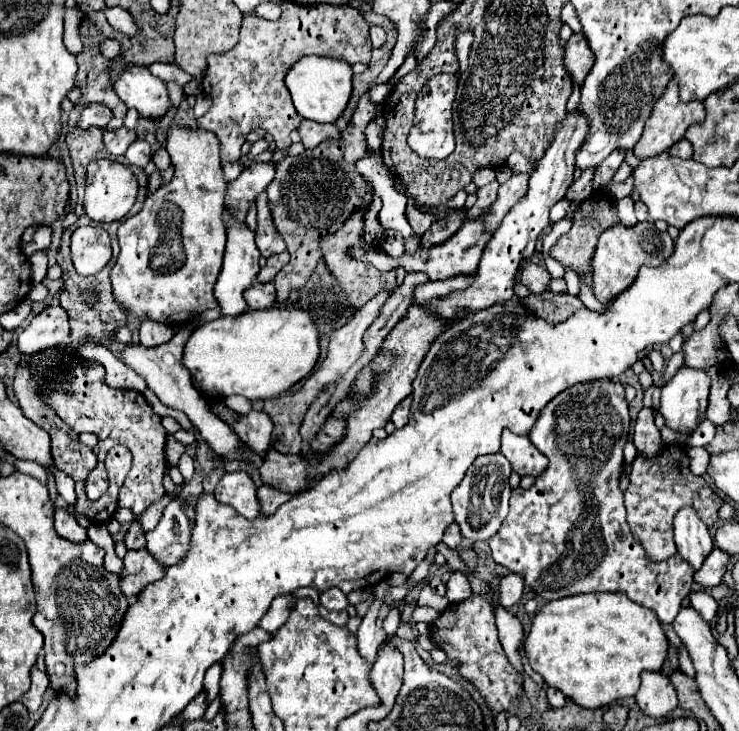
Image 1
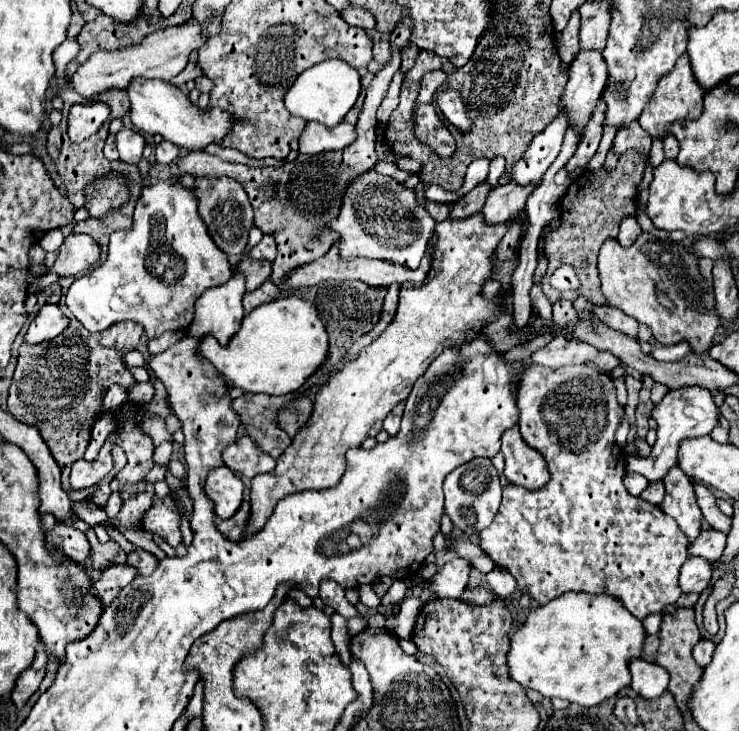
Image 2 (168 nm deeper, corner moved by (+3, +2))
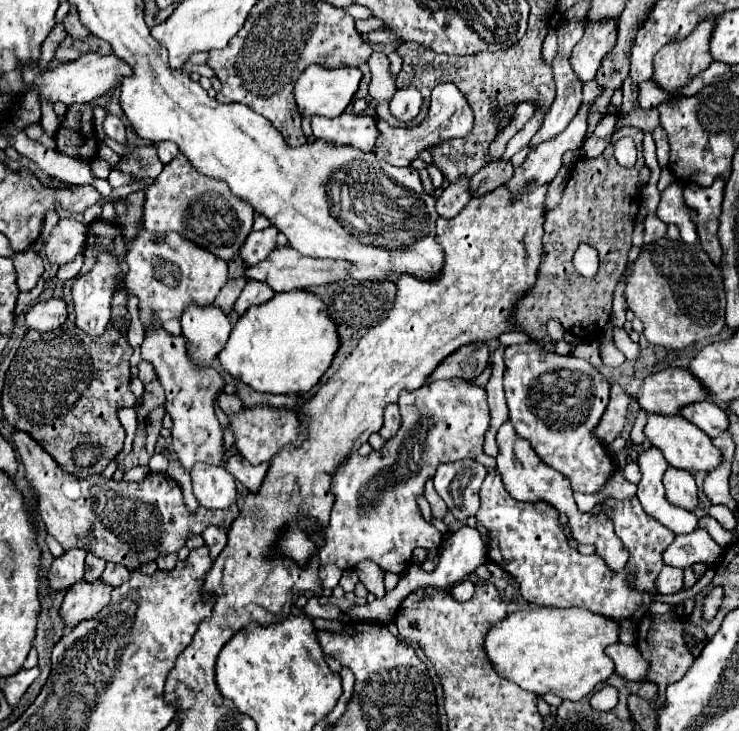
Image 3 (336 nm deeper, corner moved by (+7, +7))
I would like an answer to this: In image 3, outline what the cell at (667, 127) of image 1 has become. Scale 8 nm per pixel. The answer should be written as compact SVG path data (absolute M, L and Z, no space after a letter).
M706 18L700 26L696 26L696 30L692 30L692 34L658 50L652 76L658 86L674 94L680 86L688 84L692 76L710 66L712 56L708 50L708 38L712 36L714 22L714 18Z

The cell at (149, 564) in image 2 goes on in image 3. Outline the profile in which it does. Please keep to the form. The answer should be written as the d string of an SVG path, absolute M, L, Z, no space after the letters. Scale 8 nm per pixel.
M108 562L108 564L106 564L106 570L104 570L102 576L100 576L100 582L108 584L108 586L112 586L112 588L118 588L118 586L122 586L122 582L126 582L128 578L130 578L130 570L128 570L128 568L124 568L124 566L120 566L120 564Z

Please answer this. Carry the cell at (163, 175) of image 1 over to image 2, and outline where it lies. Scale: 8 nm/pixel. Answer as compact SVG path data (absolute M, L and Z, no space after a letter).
M404 15L390 35L390 45L392 45L390 61L380 69L380 73L374 75L372 83L366 89L364 107L356 121L356 141L352 141L342 151L328 151L328 153L316 153L316 155L300 153L296 161L292 163L288 161L282 167L248 167L248 165L224 163L216 155L210 155L206 151L190 151L188 155L176 161L178 175L182 173L188 173L192 177L228 175L244 185L250 197L252 209L254 209L254 225L262 233L270 233L278 243L278 257L274 259L274 271L270 277L278 287L284 285L284 275L288 275L288 271L294 271L296 267L302 267L304 263L312 263L320 259L336 243L336 231L328 231L328 223L336 219L336 215L340 213L344 191L350 187L352 179L364 175L364 171L370 171L378 161L376 149L374 149L376 125L378 125L376 109L386 97L392 75L400 69L400 57L402 57L402 51L410 43L410 33L412 33L412 17Z

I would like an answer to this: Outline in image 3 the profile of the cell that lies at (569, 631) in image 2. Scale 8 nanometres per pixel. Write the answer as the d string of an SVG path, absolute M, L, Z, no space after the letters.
M532 608L532 610L518 610L508 614L502 622L490 626L484 650L488 660L492 662L492 668L504 676L506 680L518 684L520 688L534 692L538 696L544 696L548 692L578 702L580 698L588 696L598 684L606 682L610 674L614 672L614 662L604 654L604 648L618 642L618 624L612 618L604 618L600 614L594 614L584 608Z

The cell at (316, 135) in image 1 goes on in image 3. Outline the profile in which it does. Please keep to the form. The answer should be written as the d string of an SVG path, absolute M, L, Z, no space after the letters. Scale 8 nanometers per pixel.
M342 114L338 118L312 118L312 130L316 138L330 140L334 144L348 144L358 150L370 152L378 140L376 120L372 116Z

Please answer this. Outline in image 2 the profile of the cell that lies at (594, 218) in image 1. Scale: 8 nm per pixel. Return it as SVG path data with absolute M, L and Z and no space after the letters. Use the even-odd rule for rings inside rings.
M628 151L620 157L620 161L612 171L606 171L604 167L595 170L586 169L568 187L568 191L562 199L560 233L556 233L556 231L548 233L546 235L546 247L544 247L546 259L548 259L548 271L542 277L542 289L552 303L558 301L558 299L574 301L578 295L582 295L596 305L606 305L606 299L600 293L600 279L598 279L598 269L596 269L598 249L608 237L618 235L618 227L620 227L622 217L636 213L636 195L638 195L636 187L642 181L644 163L646 163L646 159L640 153ZM564 263L568 263L576 269L576 275L580 279L578 289L558 291L550 285L550 275Z

